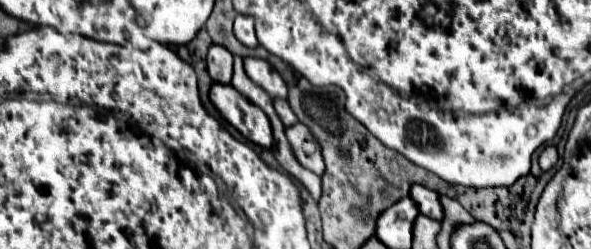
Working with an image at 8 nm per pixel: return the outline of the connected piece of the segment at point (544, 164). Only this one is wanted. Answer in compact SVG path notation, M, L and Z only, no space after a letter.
M546 146L546 148L542 150L542 154L540 154L540 168L546 172L546 170L550 170L556 162L558 162L558 150L556 150L556 146Z

